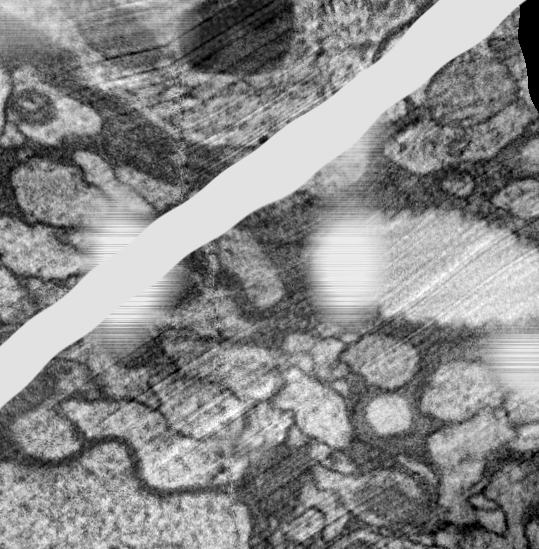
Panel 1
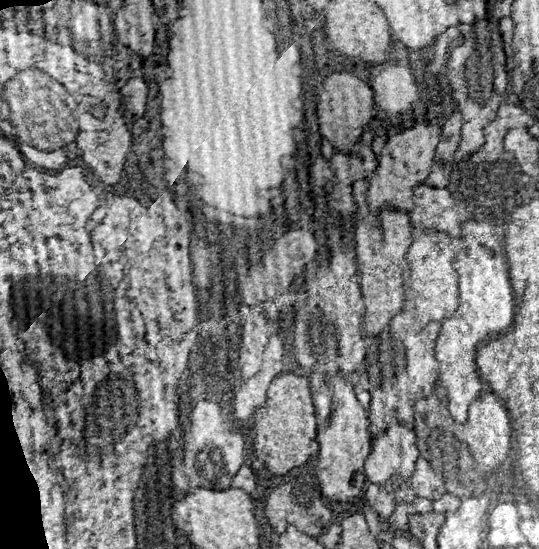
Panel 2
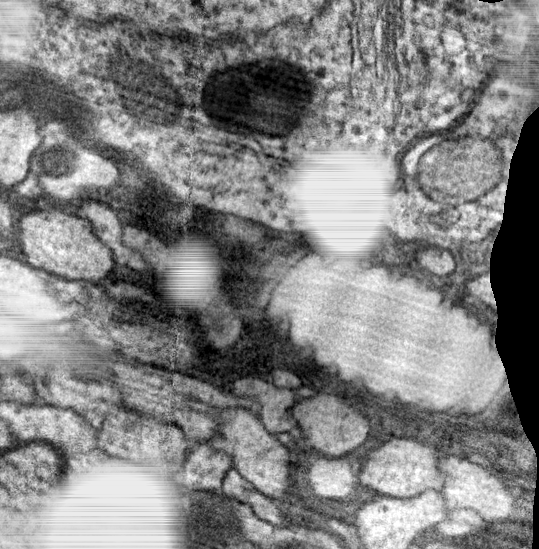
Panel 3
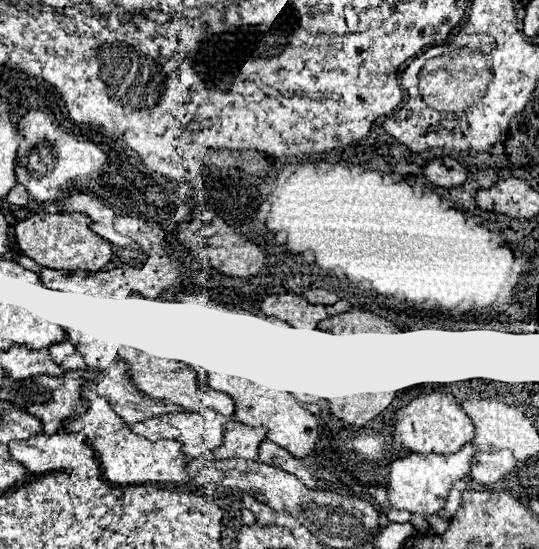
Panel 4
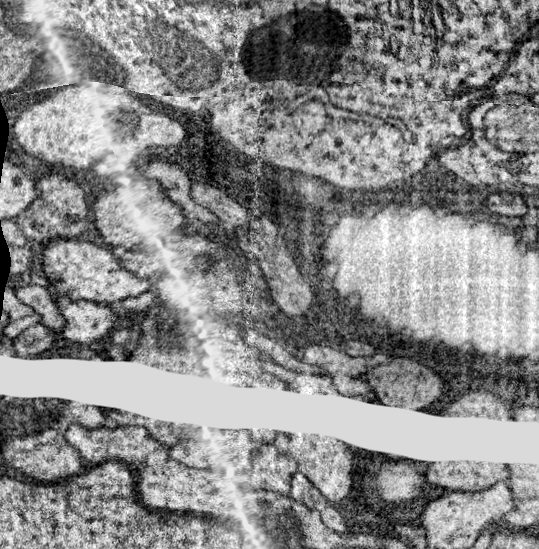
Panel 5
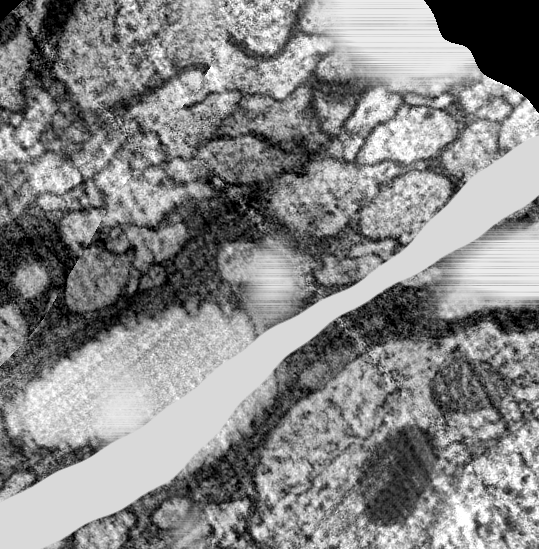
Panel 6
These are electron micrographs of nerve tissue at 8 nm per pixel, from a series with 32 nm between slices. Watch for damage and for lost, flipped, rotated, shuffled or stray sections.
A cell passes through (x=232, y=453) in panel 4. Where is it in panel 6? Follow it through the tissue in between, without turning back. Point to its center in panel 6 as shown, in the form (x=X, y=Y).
(x=117, y=181)

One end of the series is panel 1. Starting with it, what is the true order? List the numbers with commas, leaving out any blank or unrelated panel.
1, 2, 3, 5, 6, 4

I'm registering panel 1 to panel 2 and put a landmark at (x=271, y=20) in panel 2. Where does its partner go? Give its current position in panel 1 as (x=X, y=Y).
(x=495, y=329)

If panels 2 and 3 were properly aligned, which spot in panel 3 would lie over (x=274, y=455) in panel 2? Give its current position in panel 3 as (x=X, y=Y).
(x=42, y=222)

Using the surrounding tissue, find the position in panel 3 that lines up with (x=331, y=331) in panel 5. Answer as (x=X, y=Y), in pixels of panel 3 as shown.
(x=260, y=361)

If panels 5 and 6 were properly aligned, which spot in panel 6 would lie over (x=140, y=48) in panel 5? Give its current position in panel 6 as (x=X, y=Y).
(x=505, y=362)

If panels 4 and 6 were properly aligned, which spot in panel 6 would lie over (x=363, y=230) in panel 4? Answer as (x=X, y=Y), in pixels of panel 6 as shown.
(x=166, y=363)

